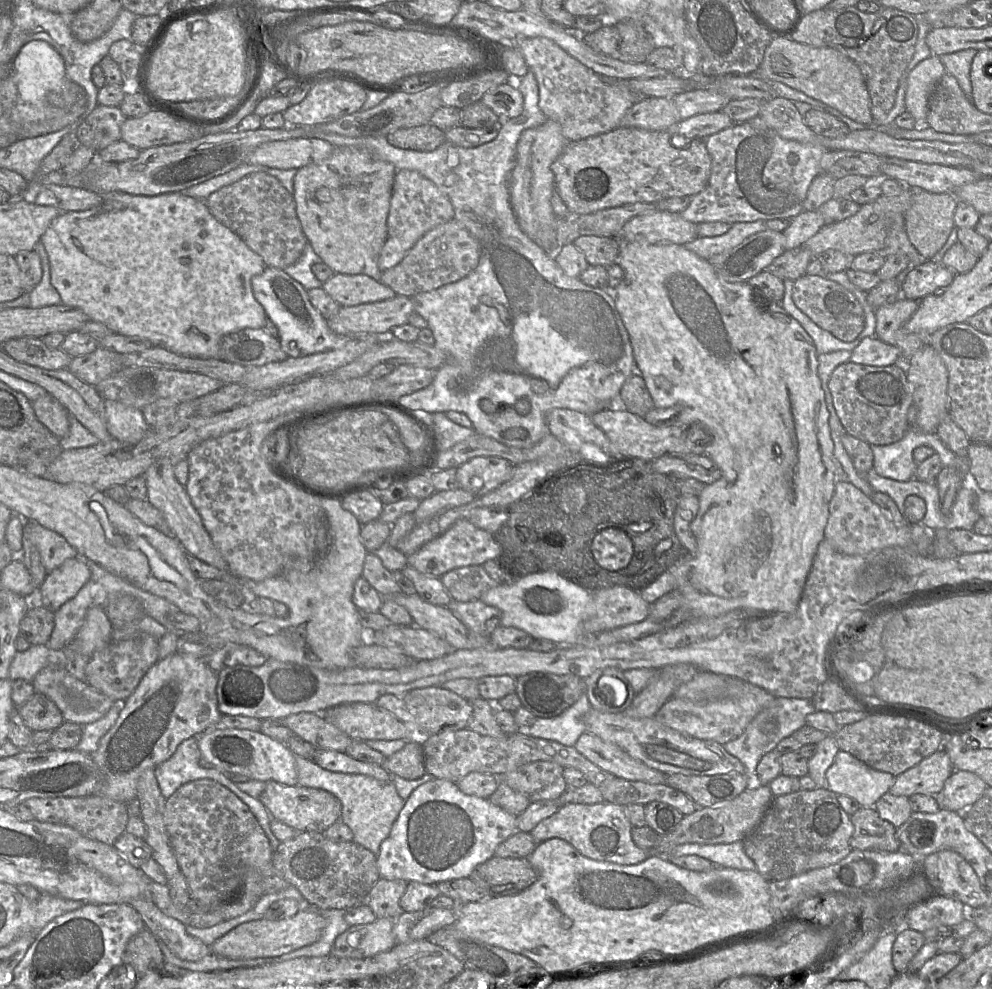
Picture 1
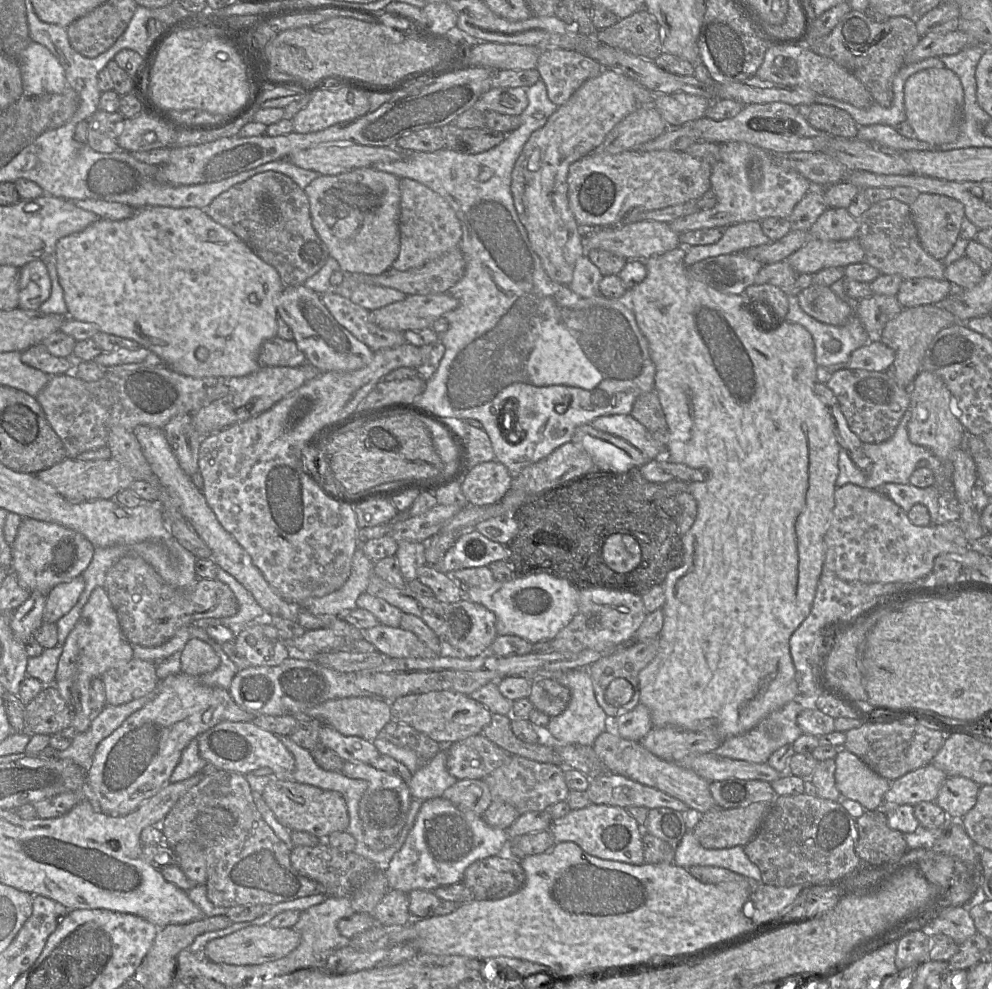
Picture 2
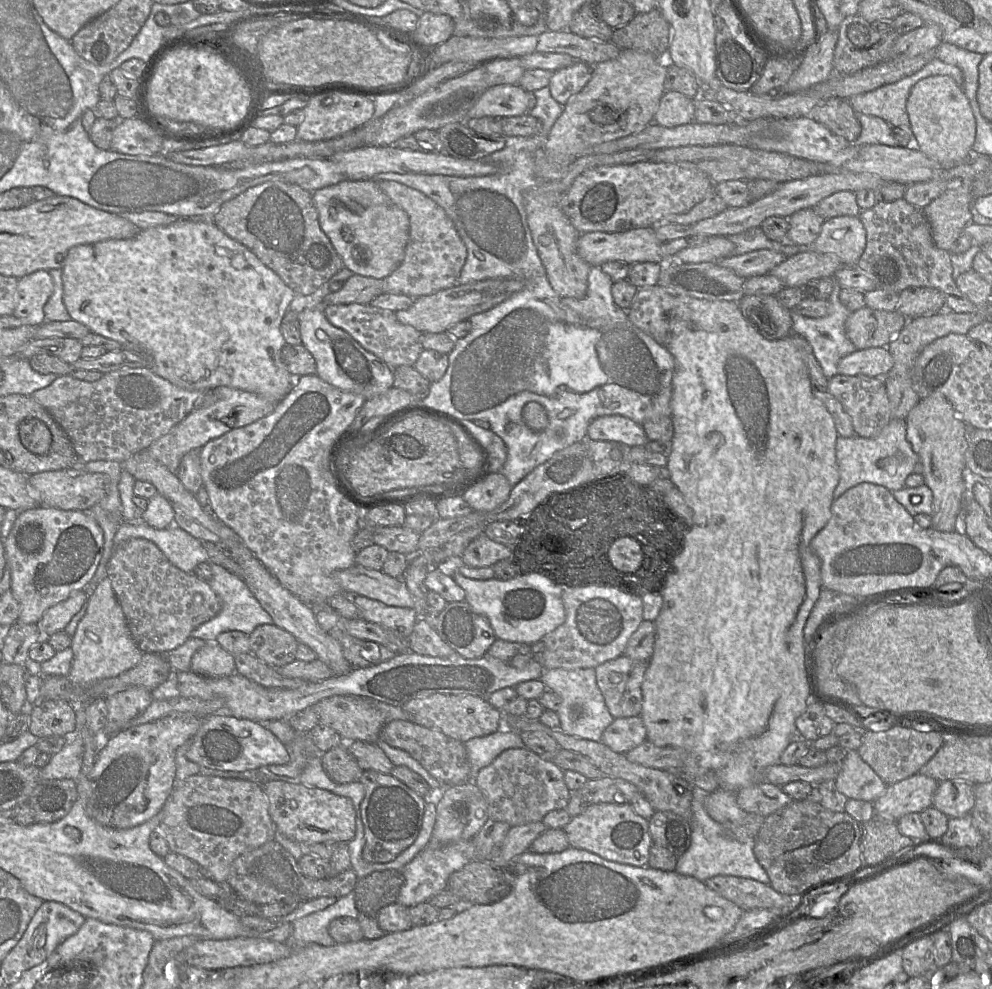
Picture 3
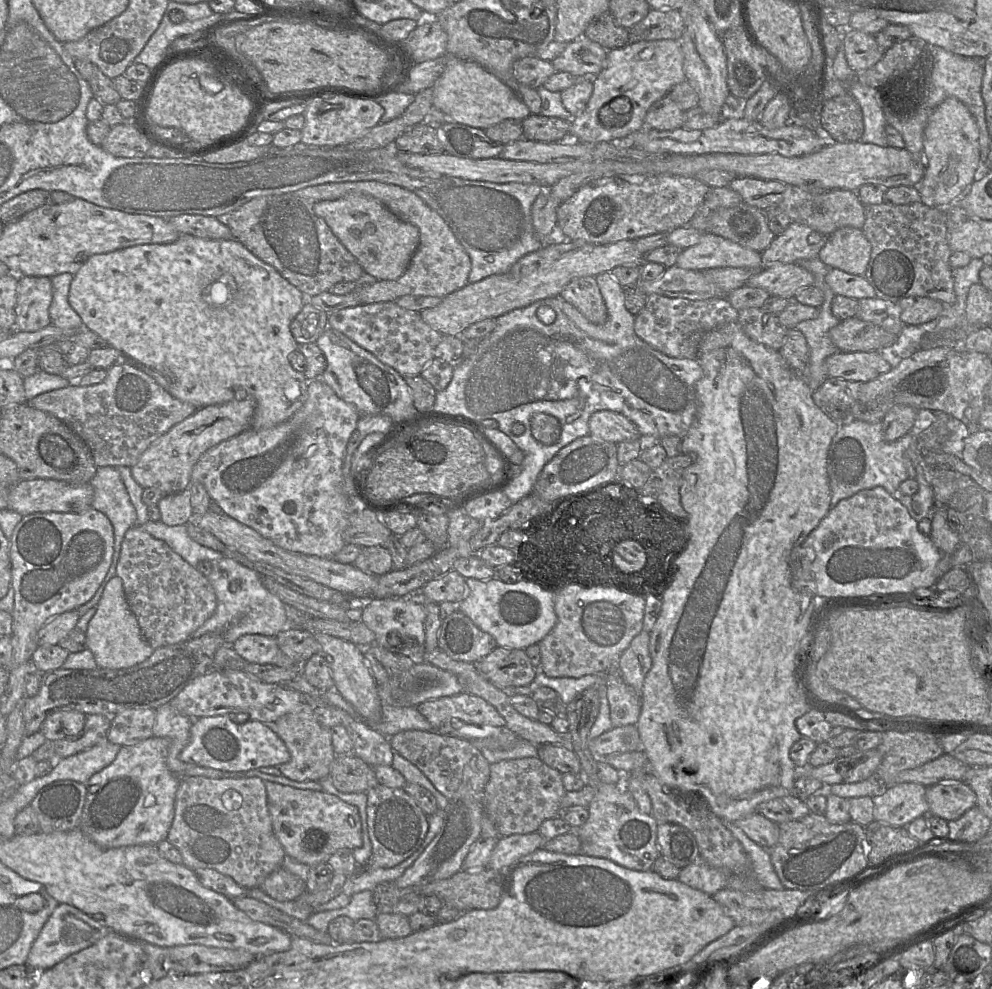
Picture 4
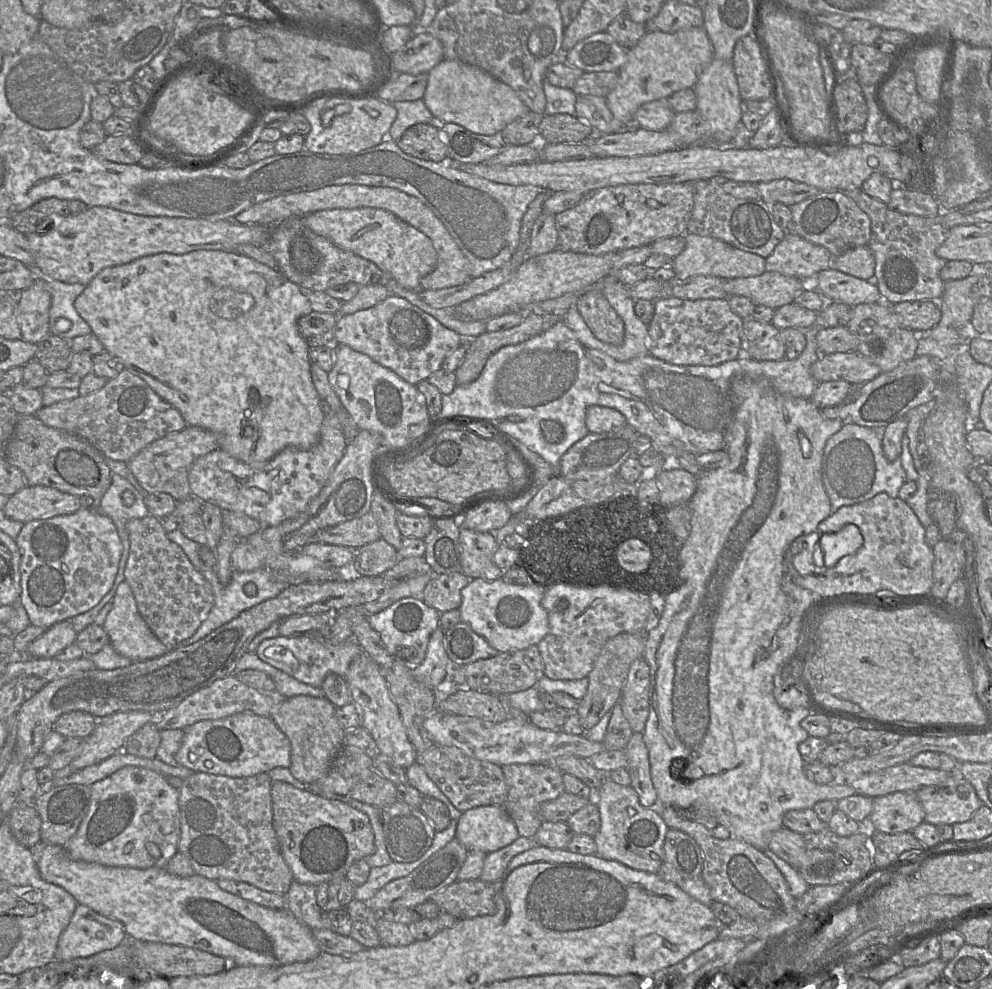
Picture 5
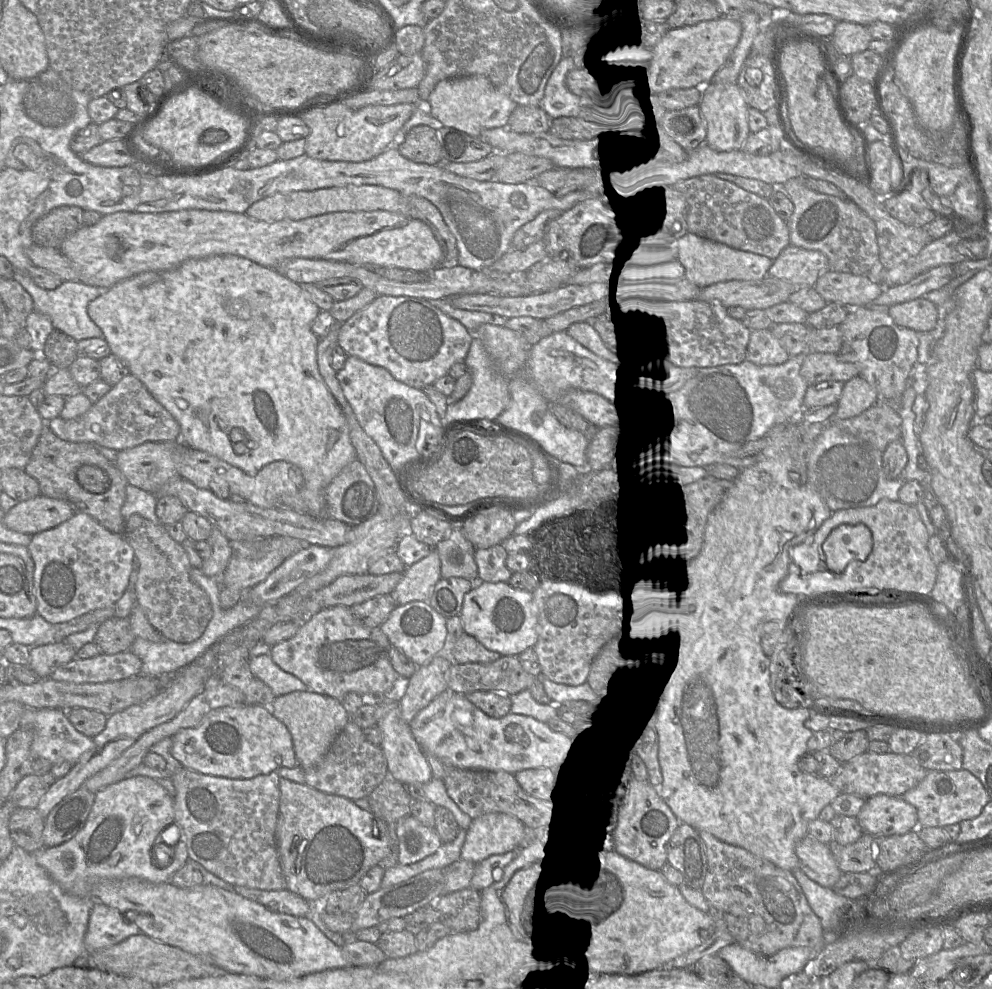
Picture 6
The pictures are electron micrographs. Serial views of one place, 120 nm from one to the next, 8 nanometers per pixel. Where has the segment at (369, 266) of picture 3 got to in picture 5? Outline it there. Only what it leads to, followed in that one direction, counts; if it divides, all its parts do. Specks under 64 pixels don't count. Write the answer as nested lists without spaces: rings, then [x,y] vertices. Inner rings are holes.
[[[371,207],[338,208],[315,211],[302,218],[313,232],[373,262],[405,289],[423,290],[419,287],[420,280],[437,265],[437,252],[430,238],[390,211]]]

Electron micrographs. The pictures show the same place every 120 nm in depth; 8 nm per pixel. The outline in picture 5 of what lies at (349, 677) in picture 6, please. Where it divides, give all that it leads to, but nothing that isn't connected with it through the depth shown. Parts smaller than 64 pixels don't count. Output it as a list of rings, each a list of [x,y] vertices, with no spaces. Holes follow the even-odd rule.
[[[310,634],[299,636],[277,636],[261,642],[255,654],[265,663],[287,673],[295,679],[321,688],[325,677],[334,673],[344,678],[350,663],[364,653],[354,640],[346,640],[338,645],[327,645]]]

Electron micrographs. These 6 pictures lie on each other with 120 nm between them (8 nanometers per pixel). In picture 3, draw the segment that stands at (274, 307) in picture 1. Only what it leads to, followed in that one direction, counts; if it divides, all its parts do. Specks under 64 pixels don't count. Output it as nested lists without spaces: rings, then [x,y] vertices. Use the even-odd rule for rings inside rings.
[[[321,307],[306,308],[299,315],[301,344],[316,361],[316,374],[329,384],[352,393],[372,398],[393,387],[394,369],[364,349],[346,331],[334,326]]]

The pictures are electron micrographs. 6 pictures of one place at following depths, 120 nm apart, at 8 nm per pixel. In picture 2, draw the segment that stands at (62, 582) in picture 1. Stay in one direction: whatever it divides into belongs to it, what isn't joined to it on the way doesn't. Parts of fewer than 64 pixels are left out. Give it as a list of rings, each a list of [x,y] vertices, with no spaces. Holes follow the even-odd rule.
[[[82,575],[53,587],[46,595],[43,622],[56,623],[67,614],[77,603],[84,588],[85,581]]]

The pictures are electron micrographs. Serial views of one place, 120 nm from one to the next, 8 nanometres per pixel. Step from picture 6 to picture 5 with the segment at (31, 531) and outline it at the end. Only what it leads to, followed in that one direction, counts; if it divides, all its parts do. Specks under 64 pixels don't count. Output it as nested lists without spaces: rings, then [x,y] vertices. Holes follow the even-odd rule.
[[[26,485],[9,497],[3,512],[9,519],[25,524],[34,520],[72,514],[82,507],[77,496],[46,486]]]

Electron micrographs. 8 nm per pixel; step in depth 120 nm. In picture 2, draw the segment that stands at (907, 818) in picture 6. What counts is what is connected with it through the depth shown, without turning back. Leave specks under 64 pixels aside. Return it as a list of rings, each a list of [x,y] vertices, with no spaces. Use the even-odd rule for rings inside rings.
[[[929,763],[910,771],[891,782],[884,795],[883,806],[900,806],[919,802],[935,802],[939,789],[947,775]]]

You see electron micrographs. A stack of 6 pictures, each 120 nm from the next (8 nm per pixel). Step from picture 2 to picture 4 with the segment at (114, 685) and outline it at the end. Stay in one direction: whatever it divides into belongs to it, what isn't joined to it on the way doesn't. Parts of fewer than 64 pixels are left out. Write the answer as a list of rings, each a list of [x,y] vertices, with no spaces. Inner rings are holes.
[[[129,709],[112,717],[107,739],[111,743],[133,745],[153,736],[155,709]]]

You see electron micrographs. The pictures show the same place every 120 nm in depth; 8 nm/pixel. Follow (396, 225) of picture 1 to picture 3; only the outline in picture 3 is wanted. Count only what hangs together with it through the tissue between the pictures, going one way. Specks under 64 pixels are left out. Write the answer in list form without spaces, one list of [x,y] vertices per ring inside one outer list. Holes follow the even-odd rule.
[[[379,180],[380,189],[409,217],[409,239],[401,264],[384,278],[384,293],[407,295],[414,299],[458,285],[458,279],[467,257],[467,249],[445,210],[422,192],[395,181]]]

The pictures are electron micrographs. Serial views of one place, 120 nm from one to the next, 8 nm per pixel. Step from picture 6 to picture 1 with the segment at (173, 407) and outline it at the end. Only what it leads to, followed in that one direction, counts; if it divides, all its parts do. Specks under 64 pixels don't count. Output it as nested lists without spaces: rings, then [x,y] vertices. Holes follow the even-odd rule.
[[[114,191],[102,196],[101,204],[84,211],[61,212],[48,226],[40,241],[49,256],[51,284],[58,291],[64,305],[82,310],[90,320],[106,325],[113,333],[138,336],[173,353],[198,358],[218,359],[221,339],[243,328],[263,328],[267,315],[255,299],[251,280],[267,267],[262,257],[251,250],[233,231],[220,223],[209,211],[204,200],[195,199],[181,192],[154,196],[134,195]]]

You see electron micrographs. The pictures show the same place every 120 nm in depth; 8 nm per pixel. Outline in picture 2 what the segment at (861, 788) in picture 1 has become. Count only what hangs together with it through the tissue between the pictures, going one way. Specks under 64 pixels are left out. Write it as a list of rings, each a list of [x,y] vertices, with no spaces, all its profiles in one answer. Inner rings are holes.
[[[840,748],[835,759],[835,783],[843,798],[858,801],[866,810],[884,805],[884,795],[890,780],[874,772],[852,752]]]

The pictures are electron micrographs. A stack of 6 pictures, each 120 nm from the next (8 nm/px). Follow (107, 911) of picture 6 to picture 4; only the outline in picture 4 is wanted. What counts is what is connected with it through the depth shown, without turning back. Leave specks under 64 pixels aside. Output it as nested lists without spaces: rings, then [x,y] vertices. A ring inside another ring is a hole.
[[[60,903],[50,915],[34,941],[26,963],[38,971],[53,967],[68,956],[86,949],[105,937],[111,930],[78,908]]]

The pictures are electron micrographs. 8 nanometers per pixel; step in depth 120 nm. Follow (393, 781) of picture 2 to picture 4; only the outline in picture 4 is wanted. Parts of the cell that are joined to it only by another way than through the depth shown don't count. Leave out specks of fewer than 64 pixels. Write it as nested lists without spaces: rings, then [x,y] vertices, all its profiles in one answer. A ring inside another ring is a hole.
[[[378,784],[366,792],[367,827],[372,854],[358,873],[378,868],[393,868],[411,856],[423,842],[428,831],[428,816],[403,788],[389,788]]]

